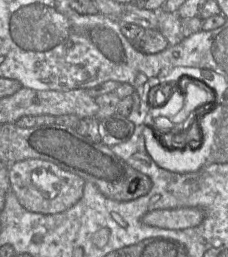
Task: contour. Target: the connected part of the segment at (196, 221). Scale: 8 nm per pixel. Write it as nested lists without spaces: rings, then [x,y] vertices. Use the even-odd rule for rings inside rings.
[[[201,208],[157,209],[146,213],[142,222],[165,229],[186,229],[199,225],[204,219]]]

